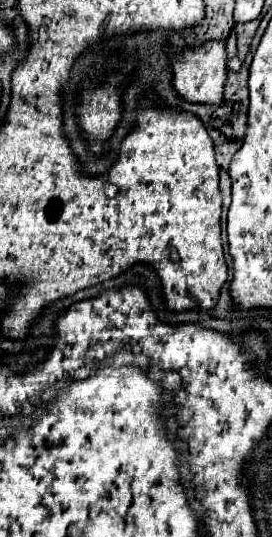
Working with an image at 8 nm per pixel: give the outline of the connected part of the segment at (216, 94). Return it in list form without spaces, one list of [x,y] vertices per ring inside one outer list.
[[[214,41],[198,51],[186,51],[172,67],[174,85],[184,99],[208,105],[222,103],[222,87],[226,81],[224,43]]]

